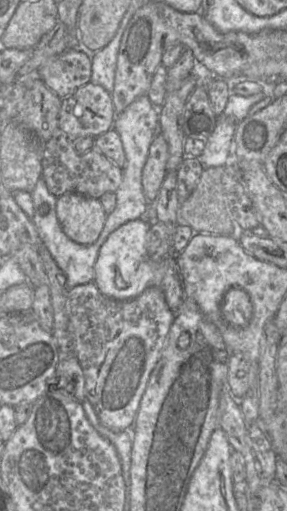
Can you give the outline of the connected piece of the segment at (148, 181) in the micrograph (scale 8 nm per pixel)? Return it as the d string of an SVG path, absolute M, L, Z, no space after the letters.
M158 133L149 148L147 161L142 171L143 193L149 203L158 196L167 173L168 145L161 133Z

